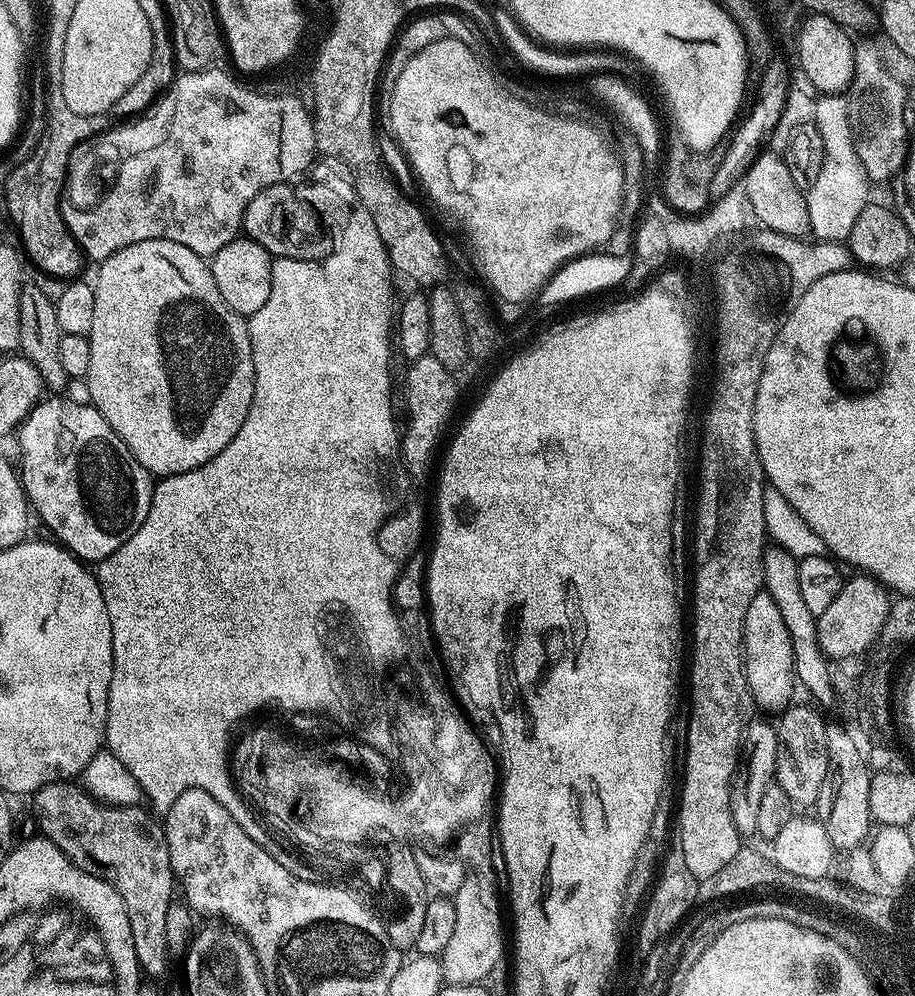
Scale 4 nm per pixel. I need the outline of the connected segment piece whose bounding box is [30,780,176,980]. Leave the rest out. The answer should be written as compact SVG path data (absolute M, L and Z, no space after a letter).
M56 780L54 783L44 784L31 795L34 818L39 826L37 829L41 835L66 853L78 867L102 878L118 892L123 905L126 906L135 956L139 960L141 971L145 975L150 974L151 979L158 980L165 972L170 959L165 942L166 914L174 902L172 892L176 890L163 825L159 821L154 822L142 810L143 807L114 808L111 805L103 805L93 799L87 789L75 784L77 783L73 781Z

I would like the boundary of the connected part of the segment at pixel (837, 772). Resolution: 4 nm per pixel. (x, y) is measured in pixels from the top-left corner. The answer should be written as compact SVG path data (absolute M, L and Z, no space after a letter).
M829 723L825 730L826 750L828 751L829 764L821 794L814 805L818 819L825 826L825 837L832 839L840 850L855 849L856 843L863 845L869 835L868 824L873 823L870 814L870 782L873 773L870 771L865 753L860 752L856 740L840 724Z

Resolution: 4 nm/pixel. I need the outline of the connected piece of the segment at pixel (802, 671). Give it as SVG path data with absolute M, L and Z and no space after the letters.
M768 546L764 549L764 587L763 591L774 598L778 611L782 613L782 622L790 630L790 642L794 650L794 673L797 681L817 700L815 703L828 704L832 700L832 676L828 673L829 661L816 646L816 616L810 614L806 601L802 599L802 590L798 586L798 561L785 548Z

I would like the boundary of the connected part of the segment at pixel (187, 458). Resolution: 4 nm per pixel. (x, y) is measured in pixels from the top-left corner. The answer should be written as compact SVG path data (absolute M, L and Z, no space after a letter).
M169 240L134 242L130 246L119 248L118 251L110 254L105 260L99 261L97 268L100 269L96 272L96 280L94 279L94 326L89 330L87 335L88 341L90 342L90 370L86 377L89 396L87 396L87 399L90 401L92 407L98 410L98 414L102 414L102 418L106 418L106 422L110 422L114 434L118 434L118 438L122 438L122 442L126 442L126 446L134 454L134 458L138 458L140 465L152 473L153 477L163 478L165 476L173 476L174 474L186 474L186 470L194 470L198 466L210 462L210 458L214 458L214 454L218 454L222 450L226 450L226 446L230 446L234 434L238 434L238 430L242 430L242 422L246 422L246 414L250 414L250 406L254 398L256 375L254 374L254 358L252 357L252 343L250 342L250 334L248 333L247 319L239 316L234 310L230 310L230 306L226 306L226 298L222 298L217 284L214 283L211 263L205 257L194 254L194 250L186 250L186 246L182 246L178 242L170 242Z

